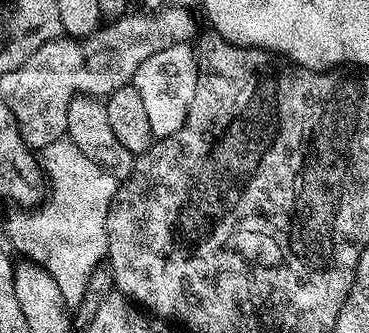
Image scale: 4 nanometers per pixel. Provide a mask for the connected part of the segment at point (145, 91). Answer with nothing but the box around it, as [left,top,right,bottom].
[133,43,199,138]

